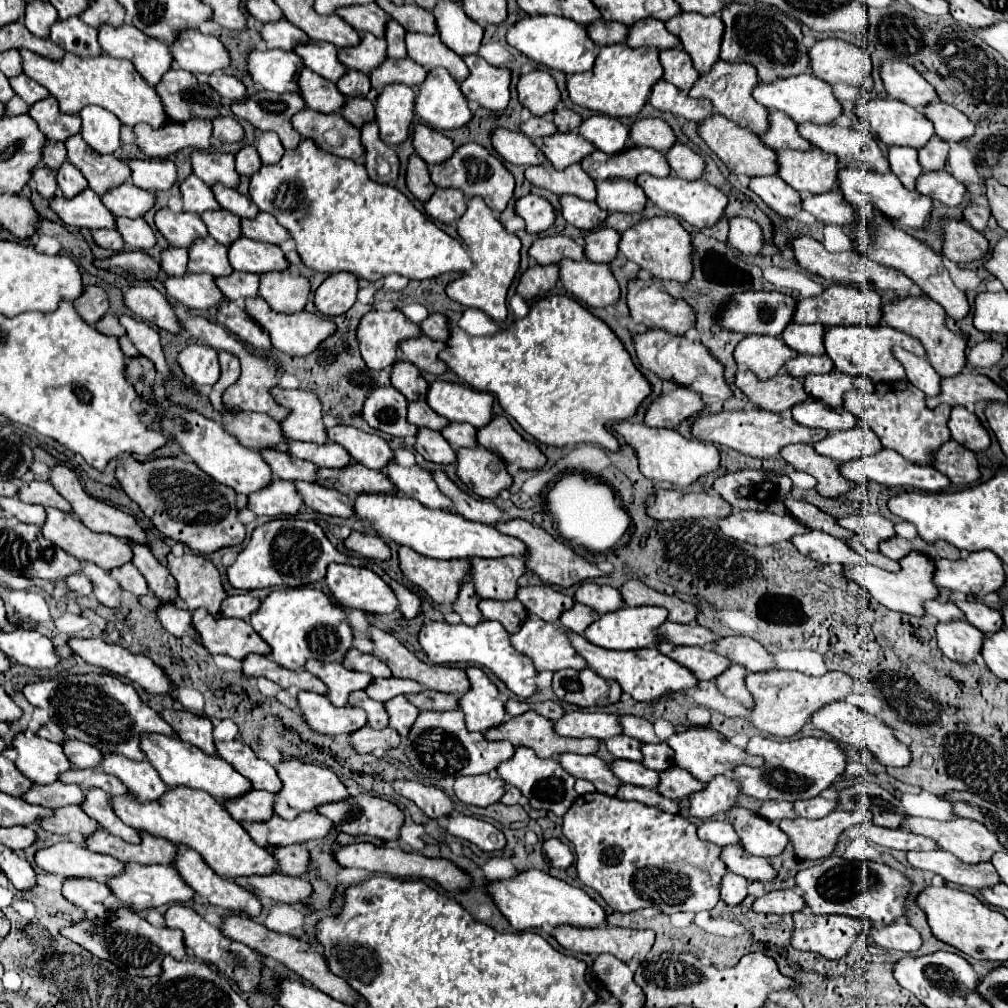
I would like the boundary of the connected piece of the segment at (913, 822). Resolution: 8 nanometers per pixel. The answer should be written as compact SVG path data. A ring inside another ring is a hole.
M909 816L909 818L905 818L903 830L909 830L909 832L915 832L915 834L933 838L943 850L955 854L957 858L961 858L963 862L969 862L969 864L989 862L993 858L993 854L999 852L999 850L1007 852L1007 848L1001 846L1001 842L997 840L997 834L989 832L981 822L973 822L973 820L965 820L965 818L957 818L957 820L951 820L951 822L939 822L939 820Z

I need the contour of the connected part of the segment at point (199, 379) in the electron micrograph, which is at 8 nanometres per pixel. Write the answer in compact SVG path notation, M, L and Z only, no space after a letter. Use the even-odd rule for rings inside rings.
M189 344L183 348L177 356L177 364L197 386L213 386L221 376L217 352L205 344Z

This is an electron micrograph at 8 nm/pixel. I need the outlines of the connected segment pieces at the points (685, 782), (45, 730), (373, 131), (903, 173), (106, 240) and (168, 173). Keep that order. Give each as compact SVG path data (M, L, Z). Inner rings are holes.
M671 766L669 770L659 774L661 774L661 786L657 786L657 792L661 792L665 798L671 800L687 800L691 794L705 788L703 782L699 782L679 766Z
M47 722L47 724L43 724L43 726L37 730L37 734L39 734L41 738L45 738L45 740L51 740L51 742L61 742L61 740L65 738L63 730L61 730L55 722Z
M367 122L365 126L361 126L361 144L365 148L365 166L367 166L367 172L369 172L369 178L371 180L377 180L377 182L393 182L399 174L399 158L397 158L397 152L393 146L387 146L385 142L381 142L379 138L379 130L377 130L377 124L375 122ZM381 156L385 158L389 164L391 164L391 176L385 180L385 178L379 178L375 174L375 158Z
M889 146L887 160L889 160L893 174L901 180L901 184L913 190L917 176L923 172L917 162L917 150L909 146Z
M93 230L93 240L95 244L99 244L101 248L109 248L109 250L115 250L115 252L121 252L123 250L123 238L117 234L117 230Z
M127 160L131 182L143 190L169 190L177 180L177 168L171 160Z

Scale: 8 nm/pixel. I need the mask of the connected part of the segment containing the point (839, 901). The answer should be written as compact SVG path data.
M829 856L821 864L801 870L797 886L803 890L807 906L815 914L845 914L853 918L869 918L873 926L889 926L907 914L905 900L911 892L911 880L899 870L867 860L845 860Z

